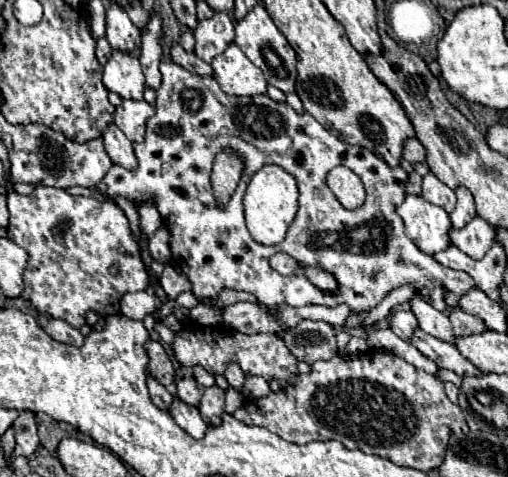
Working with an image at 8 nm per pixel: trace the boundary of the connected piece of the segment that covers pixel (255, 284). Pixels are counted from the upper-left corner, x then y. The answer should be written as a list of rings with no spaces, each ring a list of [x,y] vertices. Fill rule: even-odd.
[[[162,62],[160,64],[162,72],[162,86],[156,90],[156,114],[148,120],[146,124],[146,138],[144,142],[134,142],[134,152],[138,158],[138,170],[130,172],[121,166],[113,164],[110,172],[102,178],[98,188],[106,192],[108,196],[124,196],[132,202],[136,200],[154,200],[162,220],[166,226],[170,226],[170,248],[172,248],[172,260],[174,266],[184,272],[192,284],[192,294],[196,300],[206,302],[218,298],[218,294],[224,288],[230,290],[244,290],[250,292],[258,298],[258,302],[266,306],[308,306],[308,304],[320,304],[334,308],[342,302],[350,306],[352,312],[360,310],[372,310],[390,290],[396,286],[410,282],[416,288],[422,286],[446,286],[454,294],[466,294],[472,288],[478,288],[474,280],[462,272],[462,270],[452,270],[446,268],[438,262],[434,262],[432,256],[424,254],[404,232],[402,218],[394,214],[394,206],[402,202],[404,198],[404,186],[406,186],[406,170],[402,166],[388,166],[382,158],[372,154],[370,150],[362,146],[352,146],[348,142],[338,140],[332,136],[316,118],[310,114],[296,114],[288,104],[274,102],[266,94],[252,96],[252,98],[242,98],[242,96],[228,96],[222,92],[218,82],[210,78],[202,78],[198,74],[190,74],[182,66],[174,62]],[[224,148],[236,150],[238,156],[246,160],[246,170],[240,176],[240,182],[236,186],[236,192],[232,194],[226,210],[216,208],[214,196],[212,196],[212,186],[210,186],[210,176],[212,176],[212,166]],[[266,164],[278,164],[286,172],[290,172],[298,180],[298,214],[296,222],[290,226],[286,240],[278,246],[262,246],[252,240],[252,236],[246,230],[244,224],[244,206],[242,206],[242,196],[244,190],[250,182],[250,178]],[[334,166],[346,166],[350,168],[364,184],[366,188],[366,202],[364,206],[356,210],[346,210],[342,204],[336,200],[332,190],[326,184],[326,176]],[[276,252],[284,252],[292,256],[300,268],[322,268],[330,272],[336,282],[338,282],[338,294],[334,292],[324,292],[318,286],[314,286],[304,274],[294,274],[294,276],[282,276],[276,270],[270,268],[268,258]]]

